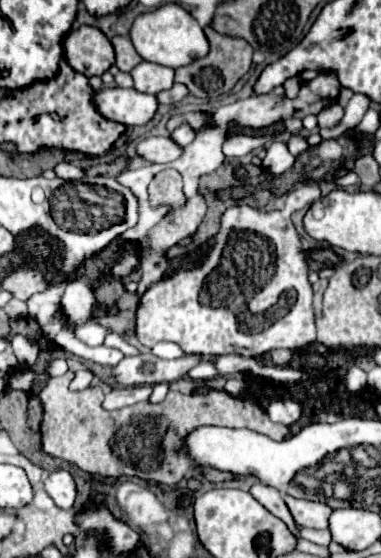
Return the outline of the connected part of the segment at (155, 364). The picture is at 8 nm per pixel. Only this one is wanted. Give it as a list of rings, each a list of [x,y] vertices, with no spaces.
[[[140,354],[134,358],[122,358],[114,368],[114,380],[120,386],[142,386],[158,382],[174,382],[188,374],[198,362],[210,362],[210,356],[188,356],[178,360],[164,360],[154,354]]]

